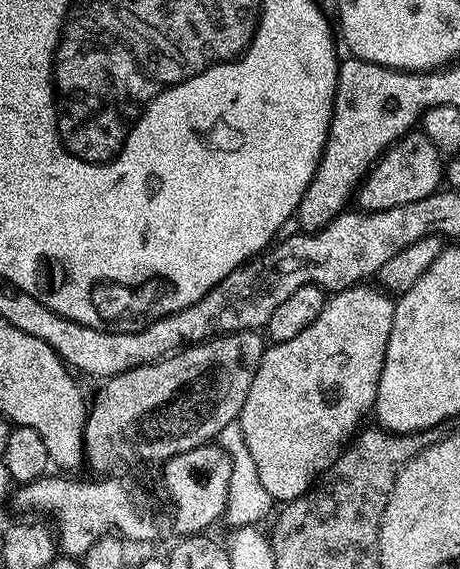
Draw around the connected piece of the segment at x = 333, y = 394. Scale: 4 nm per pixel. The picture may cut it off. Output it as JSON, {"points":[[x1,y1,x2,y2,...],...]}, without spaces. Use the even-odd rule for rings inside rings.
{"points":[[359,284,356,286,350,286,347,288,347,290,340,290,331,293,329,297,327,297,326,307,320,312,320,316,316,320,312,320,312,324,308,324,308,328,304,328,304,332,300,332,300,336,292,336,292,340,276,342,267,345,265,349,263,349,262,359,256,368,256,376,252,376,252,388,248,388,248,396,244,399,244,406,240,408,237,422,240,424,240,432,244,432,244,444,248,444,248,452,252,452,252,461,256,463,256,472,260,475,260,481,263,482,265,490,268,491,268,496,272,496,274,498,275,503,285,504,291,502,292,500,296,500,300,496,304,496,304,492,308,492,310,487,313,486,315,482,319,481,319,479,321,479,327,468,330,467,330,465,334,463,339,456,341,456,342,451,346,449,348,443,355,437,356,431,363,425,363,423,361,424,362,417,364,417,365,414,369,415,371,411,373,411,374,401,376,400,376,388,380,384,380,372,384,368,384,356,386,355,388,340,390,339,390,333,392,332,392,316,394,315,395,299,391,297,386,290,379,288,377,285,374,285,375,287,370,285,374,284]]}

